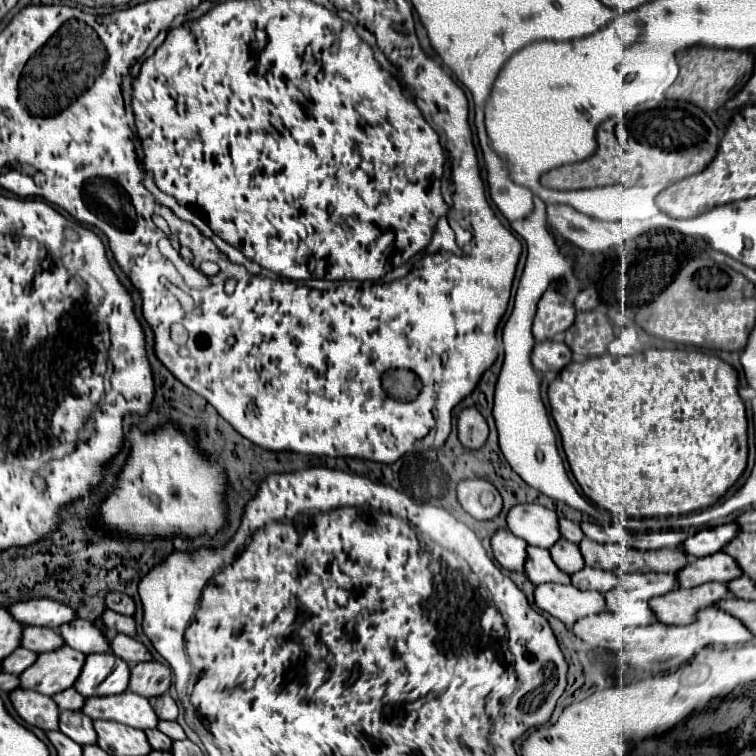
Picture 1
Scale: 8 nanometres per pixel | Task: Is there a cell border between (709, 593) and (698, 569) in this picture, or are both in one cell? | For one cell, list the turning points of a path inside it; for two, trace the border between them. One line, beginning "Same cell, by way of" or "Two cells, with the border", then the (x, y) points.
Two cells, with the border (679, 587), (687, 589), (695, 588), (710, 582), (719, 582), (722, 584), (727, 584)

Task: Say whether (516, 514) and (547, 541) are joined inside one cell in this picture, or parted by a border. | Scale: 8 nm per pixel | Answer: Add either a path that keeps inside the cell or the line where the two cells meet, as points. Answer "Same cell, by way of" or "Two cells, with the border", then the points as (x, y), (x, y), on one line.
Same cell, by way of (524, 526)

